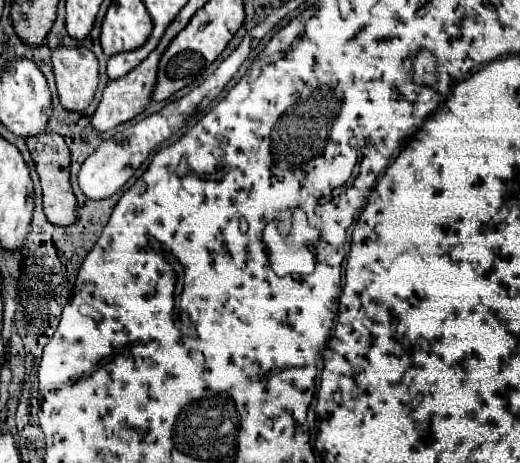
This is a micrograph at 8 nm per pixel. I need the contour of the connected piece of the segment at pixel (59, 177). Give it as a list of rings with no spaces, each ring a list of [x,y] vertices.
[[[45,131],[39,135],[27,137],[27,147],[29,147],[33,163],[37,167],[37,173],[39,173],[39,181],[41,181],[41,189],[43,189],[43,209],[45,209],[47,219],[55,225],[73,223],[73,219],[77,219],[77,213],[75,213],[77,201],[75,201],[75,195],[69,185],[69,149],[67,149],[63,137],[57,133]]]

